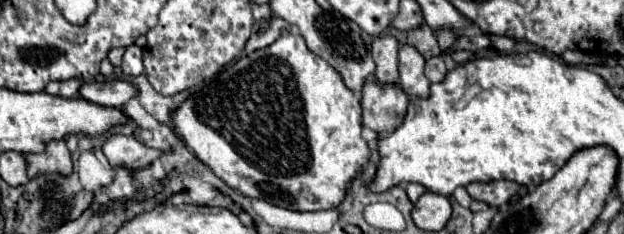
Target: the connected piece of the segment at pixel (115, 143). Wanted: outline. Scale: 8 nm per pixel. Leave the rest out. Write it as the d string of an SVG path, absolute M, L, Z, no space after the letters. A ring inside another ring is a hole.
M110 135L102 145L102 153L110 161L110 165L128 165L132 169L152 165L162 153L158 149L150 149L138 143L134 137L126 135Z

